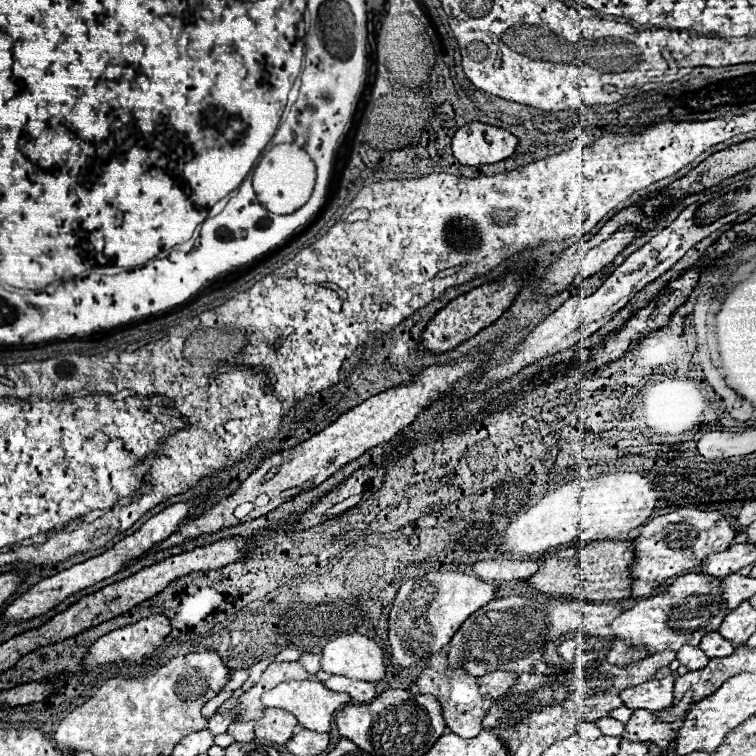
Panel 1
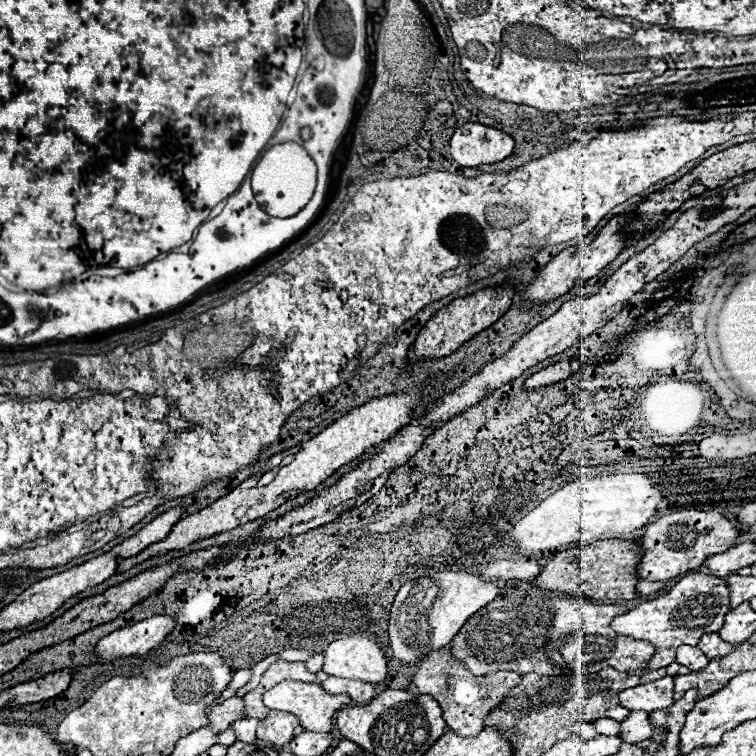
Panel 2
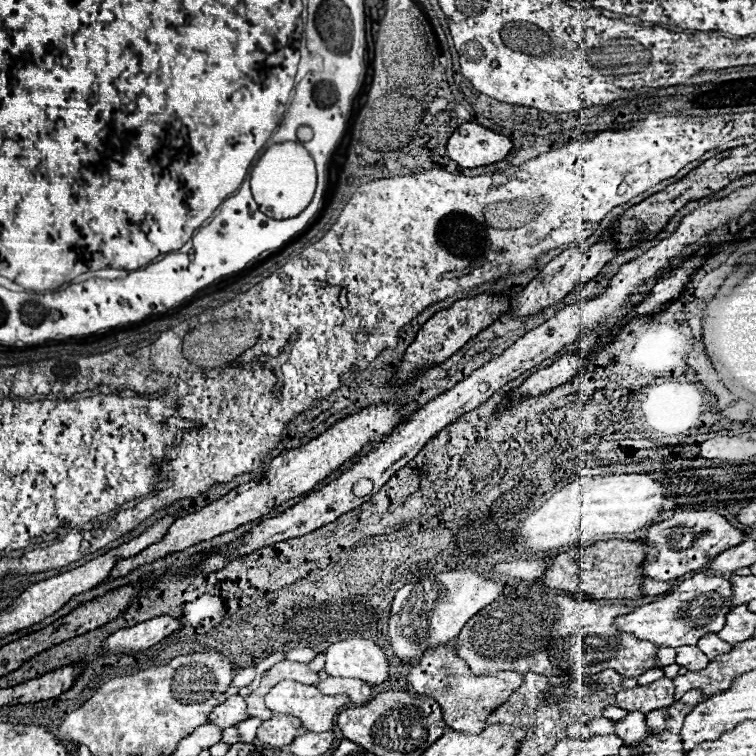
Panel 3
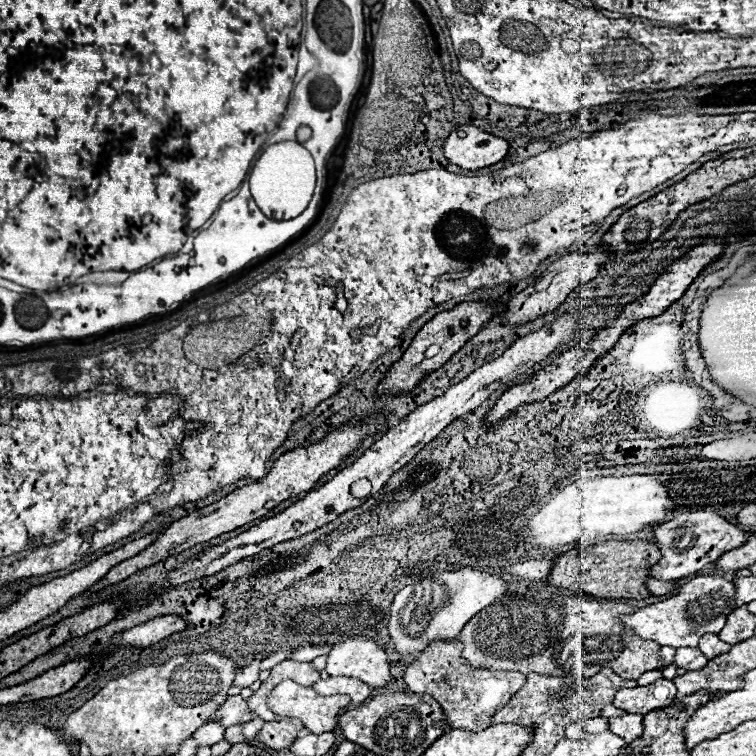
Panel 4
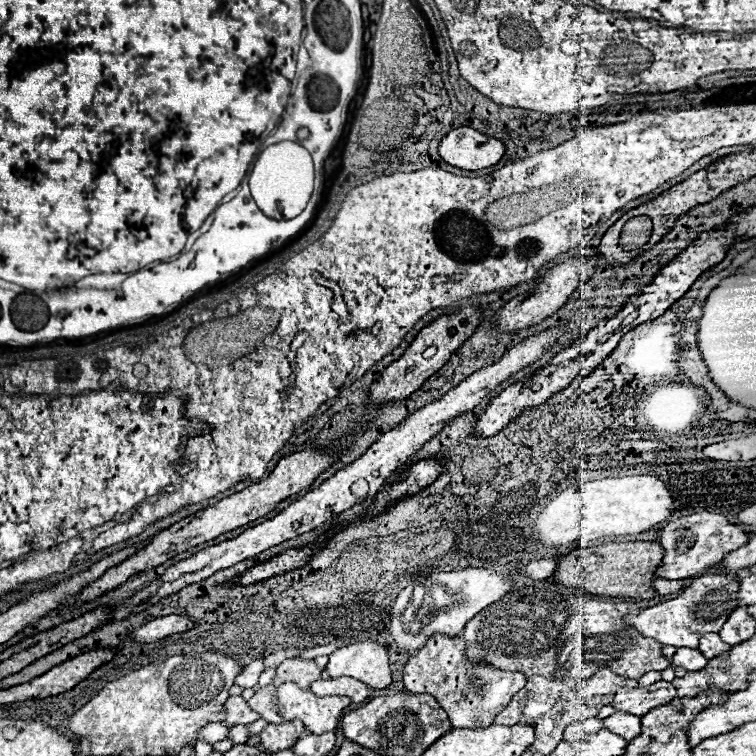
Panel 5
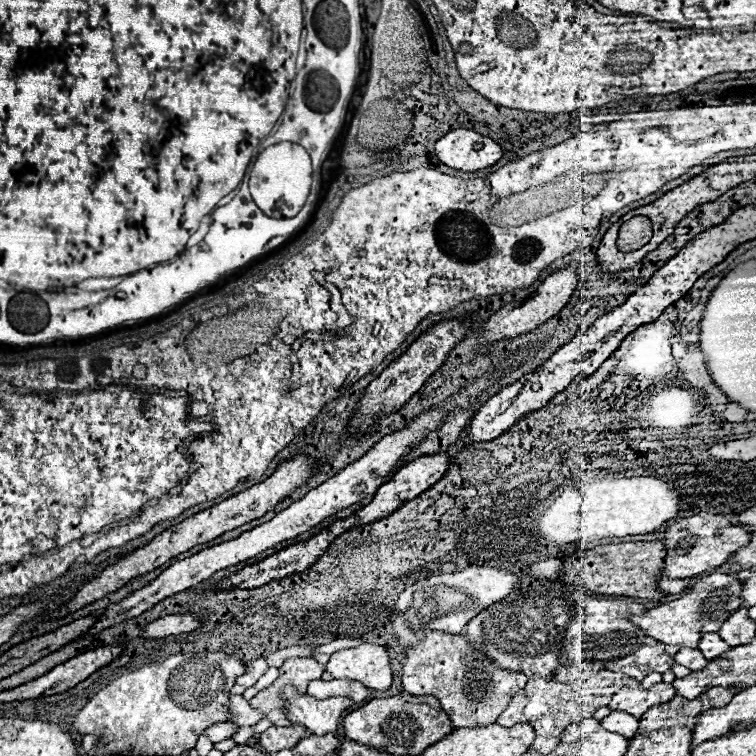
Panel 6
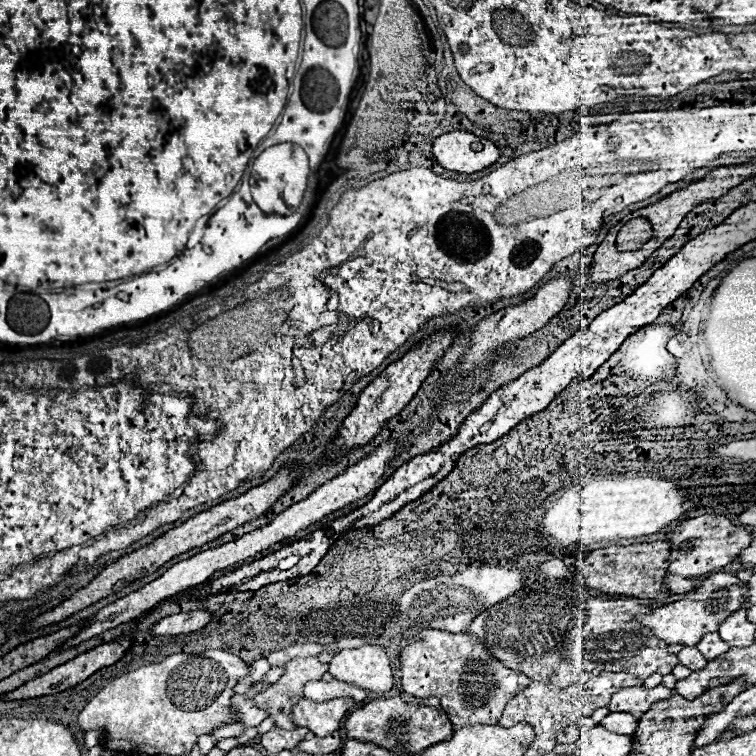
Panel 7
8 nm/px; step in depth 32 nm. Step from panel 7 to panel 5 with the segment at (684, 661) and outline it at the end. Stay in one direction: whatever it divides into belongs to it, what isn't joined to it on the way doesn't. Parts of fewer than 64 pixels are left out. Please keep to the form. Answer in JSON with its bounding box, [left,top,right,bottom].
[672,648,708,670]

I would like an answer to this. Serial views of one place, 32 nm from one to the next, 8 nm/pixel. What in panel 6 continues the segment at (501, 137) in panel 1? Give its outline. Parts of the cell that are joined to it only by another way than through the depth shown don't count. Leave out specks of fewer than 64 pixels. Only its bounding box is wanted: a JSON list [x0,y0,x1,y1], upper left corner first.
[436,128,502,172]

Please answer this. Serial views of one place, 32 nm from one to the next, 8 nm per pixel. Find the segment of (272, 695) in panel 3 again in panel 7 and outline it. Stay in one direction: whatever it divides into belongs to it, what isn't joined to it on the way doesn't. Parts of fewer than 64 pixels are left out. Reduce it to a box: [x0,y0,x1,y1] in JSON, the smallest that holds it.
[290,698,356,736]

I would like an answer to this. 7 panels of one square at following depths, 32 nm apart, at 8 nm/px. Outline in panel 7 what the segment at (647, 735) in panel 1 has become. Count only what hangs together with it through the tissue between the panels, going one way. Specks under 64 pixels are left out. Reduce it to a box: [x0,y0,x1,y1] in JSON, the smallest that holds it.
[600,712,638,734]

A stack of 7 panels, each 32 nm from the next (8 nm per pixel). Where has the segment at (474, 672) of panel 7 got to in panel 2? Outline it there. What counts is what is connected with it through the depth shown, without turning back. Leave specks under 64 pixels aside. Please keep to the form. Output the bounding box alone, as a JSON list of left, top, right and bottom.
[412,648,520,736]

